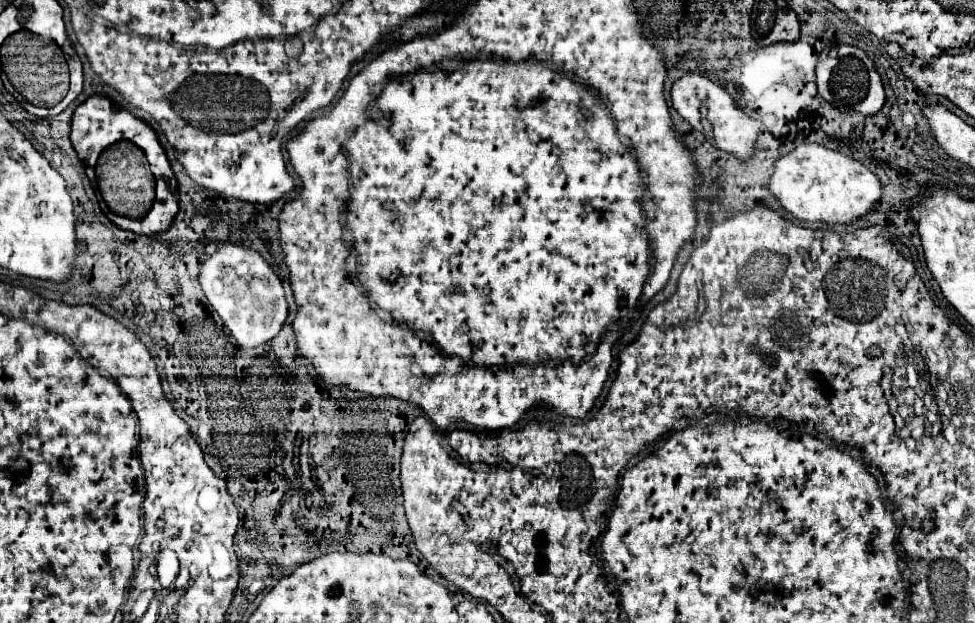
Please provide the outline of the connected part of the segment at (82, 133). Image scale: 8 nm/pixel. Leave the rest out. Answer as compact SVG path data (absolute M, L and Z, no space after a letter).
M92 95L76 107L76 111L72 115L72 135L70 135L70 139L72 139L72 145L74 145L78 157L84 165L96 165L102 149L106 149L108 145L112 145L120 139L128 139L134 145L142 147L144 151L162 151L154 129L148 123L144 123L142 119L134 117L130 111L118 109L106 95Z

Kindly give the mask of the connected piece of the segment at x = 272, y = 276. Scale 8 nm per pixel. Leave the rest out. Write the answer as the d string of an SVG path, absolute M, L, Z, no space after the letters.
M222 243L200 269L200 285L212 309L222 317L234 339L242 347L258 347L278 335L282 329L288 305L280 277L264 261L264 257L240 243Z

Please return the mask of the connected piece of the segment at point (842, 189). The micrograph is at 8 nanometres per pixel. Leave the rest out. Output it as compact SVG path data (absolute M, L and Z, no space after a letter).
M816 143L800 145L788 157L778 159L768 187L796 219L824 223L852 223L866 215L882 195L882 185L868 167Z

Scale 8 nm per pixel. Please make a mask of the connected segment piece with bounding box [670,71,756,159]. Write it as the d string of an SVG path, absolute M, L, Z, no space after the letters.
M686 73L682 75L678 81L674 81L672 89L672 107L700 133L704 133L704 129L712 131L712 141L716 143L716 147L734 153L740 159L748 159L752 155L754 149L754 141L756 141L756 121L746 117L744 113L740 113L732 101L732 97L716 83L712 83L708 77L700 75L700 73Z

